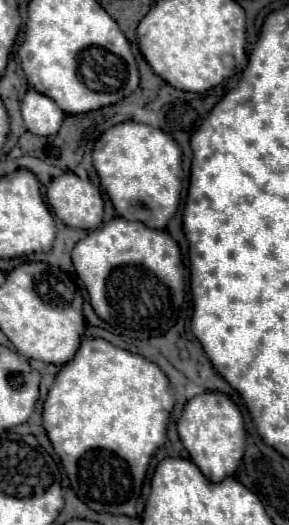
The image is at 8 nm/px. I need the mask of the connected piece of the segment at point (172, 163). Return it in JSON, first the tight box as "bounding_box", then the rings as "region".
{"bounding_box":[94,122,182,230],"region":[[[122,122],[106,130],[94,144],[94,168],[100,184],[108,192],[118,216],[144,222],[150,228],[164,230],[176,214],[182,192],[182,152],[172,136],[160,128],[138,122]]]}

